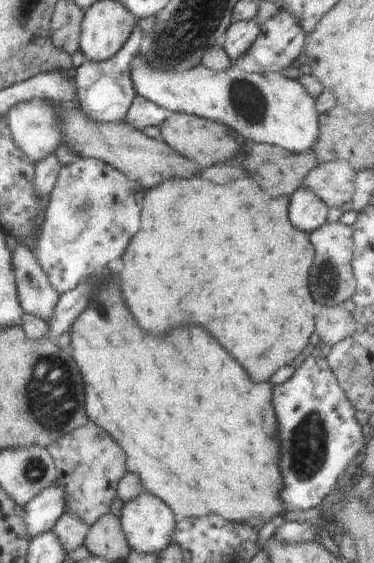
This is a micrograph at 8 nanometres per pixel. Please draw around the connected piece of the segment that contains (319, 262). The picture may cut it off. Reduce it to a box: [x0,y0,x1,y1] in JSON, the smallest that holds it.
[308,222,356,308]

